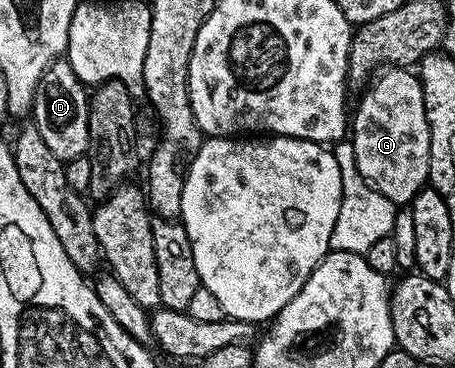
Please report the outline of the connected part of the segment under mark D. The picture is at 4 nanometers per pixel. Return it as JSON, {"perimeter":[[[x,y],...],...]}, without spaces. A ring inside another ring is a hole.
{"perimeter":[[[64,59],[51,63],[36,87],[32,121],[37,125],[40,135],[44,135],[44,143],[52,150],[52,155],[56,155],[56,159],[65,163],[77,157],[87,156],[90,148],[89,114],[88,89],[80,74],[72,71],[72,67]]]}

